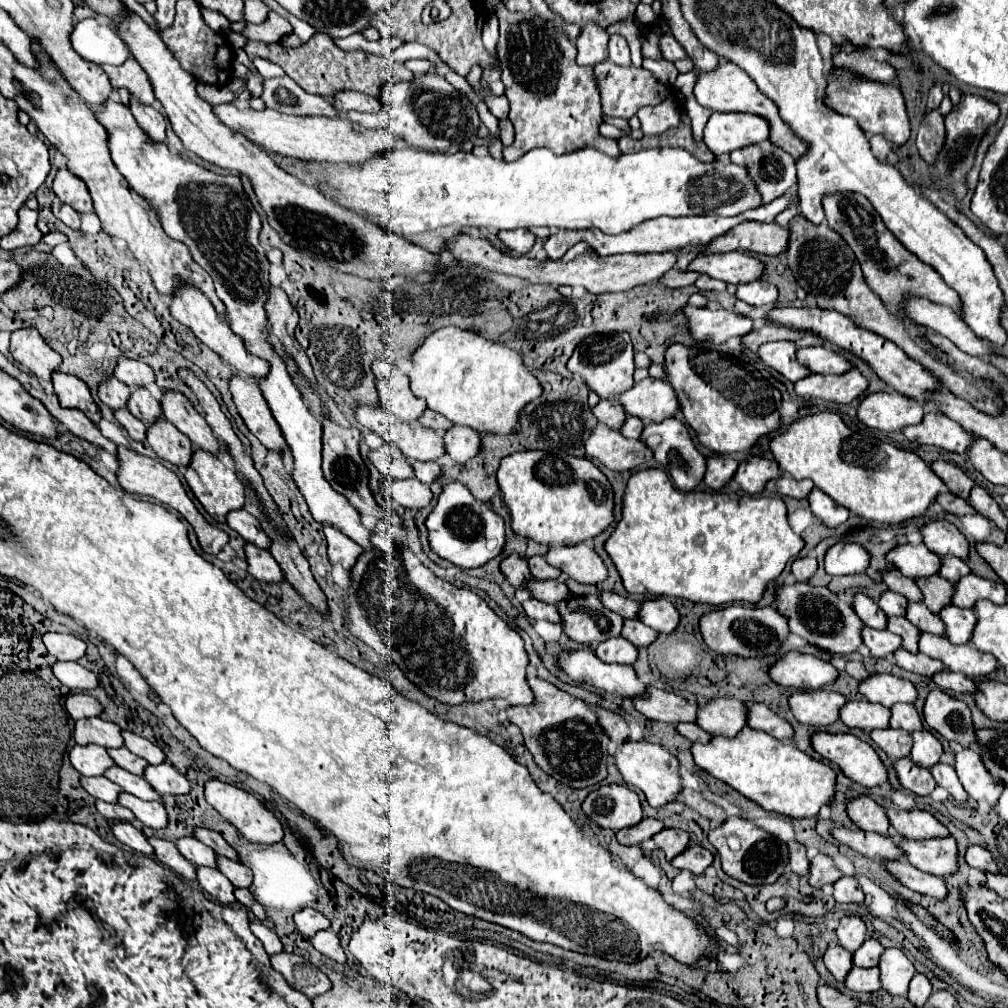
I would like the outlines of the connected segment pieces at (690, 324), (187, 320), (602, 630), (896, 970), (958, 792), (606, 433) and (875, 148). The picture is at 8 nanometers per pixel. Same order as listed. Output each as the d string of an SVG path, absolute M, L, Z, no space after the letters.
M685 306L681 308L681 314L687 318L687 332L697 342L711 342L721 344L729 338L743 336L751 332L753 322L745 316L739 316L735 312L723 310L723 308L695 308Z
M183 286L177 290L177 296L171 298L171 316L175 320L179 320L181 324L185 324L187 328L191 328L191 332L205 344L209 346L215 354L219 354L225 362L229 362L235 372L239 374L245 374L249 378L255 378L255 380L261 380L267 376L269 372L269 362L265 362L263 358L259 356L253 356L247 348L245 348L245 342L241 336L237 336L229 324L225 324L225 320L221 320L213 308L213 304L197 290L197 288L189 288L189 286Z
M569 596L569 600L563 600L557 608L565 634L579 644L595 648L609 638L621 636L623 618L609 612L597 596Z
M887 948L879 958L879 972L881 972L881 988L889 994L907 994L909 982L915 974L913 964L907 960L903 950Z
M937 764L937 766L933 766L931 774L933 774L935 782L939 786L943 786L957 802L965 802L969 798L967 792L963 790L963 786L961 786L961 782L959 782L953 766L949 766L949 764Z
M597 424L585 450L589 458L597 458L605 468L615 472L635 470L653 460L653 452L641 440L627 440L619 432L605 428L605 424Z
M871 136L869 138L869 144L871 144L871 152L881 160L881 162L889 162L889 164L895 164L897 162L897 156L893 154L891 150L891 144L883 138L883 136Z

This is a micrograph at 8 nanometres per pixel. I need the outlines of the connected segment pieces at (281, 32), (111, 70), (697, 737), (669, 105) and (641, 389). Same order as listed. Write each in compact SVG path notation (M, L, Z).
M269 12L263 24L247 26L243 36L247 36L249 40L261 40L261 42L281 42L291 32L293 28L285 18L281 18L277 12Z
M133 56L119 66L105 64L103 72L109 76L109 82L115 90L127 88L129 94L135 96L141 104L153 104L157 100L153 96L153 88L149 84L149 78L145 76L145 72L141 72L141 66L137 64L137 60L133 60Z
M679 724L677 732L683 734L685 738L689 738L691 742L701 742L701 744L711 742L711 736L703 728L699 728L697 724Z
M665 98L657 106L645 106L637 112L641 120L641 130L649 136L657 136L673 126L681 124L681 112L677 108L677 102L673 98Z
M645 378L629 392L623 392L621 402L629 416L637 416L643 422L663 422L673 418L673 414L681 408L673 386L655 378Z

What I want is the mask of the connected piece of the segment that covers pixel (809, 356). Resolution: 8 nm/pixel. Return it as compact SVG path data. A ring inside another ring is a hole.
M823 346L799 348L797 360L803 366L807 366L809 370L819 372L819 374L839 374L839 372L851 368L851 364L843 356L835 354L831 348L823 348Z

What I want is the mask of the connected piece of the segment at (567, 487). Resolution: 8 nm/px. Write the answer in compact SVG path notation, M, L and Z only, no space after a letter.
M541 450L515 452L507 460L501 460L497 482L503 492L505 504L513 516L513 524L511 524L513 532L545 546L573 546L587 542L599 536L603 530L607 530L609 524L613 524L615 520L613 488L605 478L605 474L587 458L573 458L567 454L555 456Z

